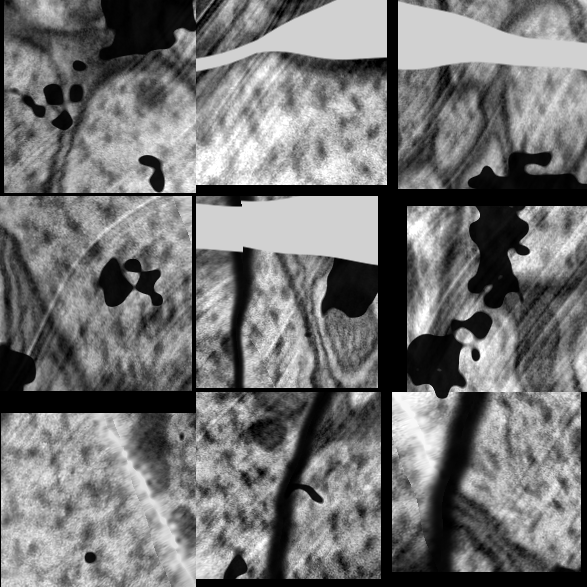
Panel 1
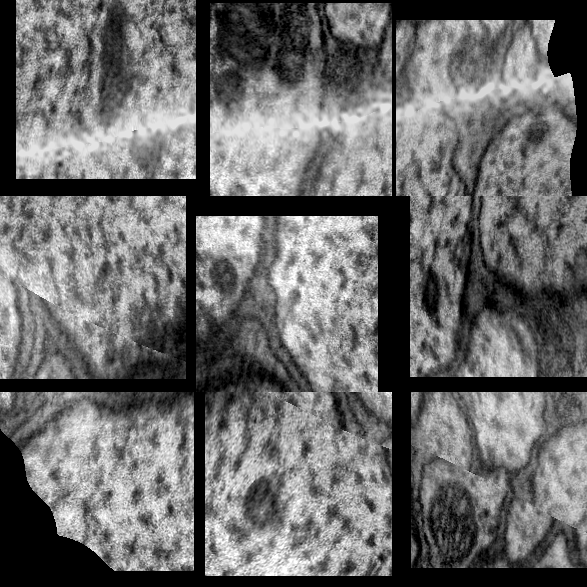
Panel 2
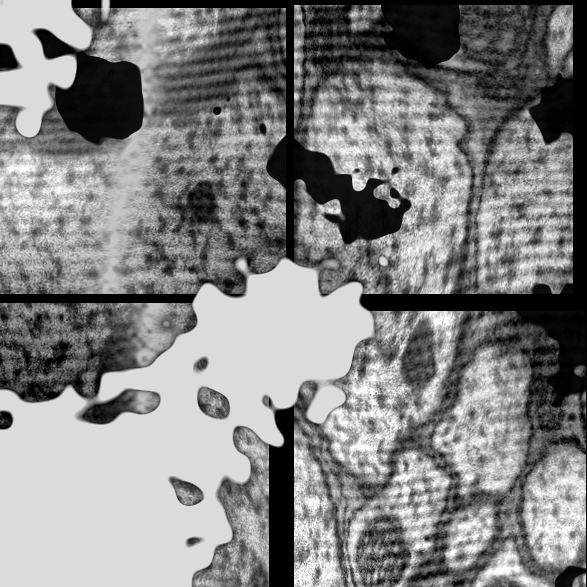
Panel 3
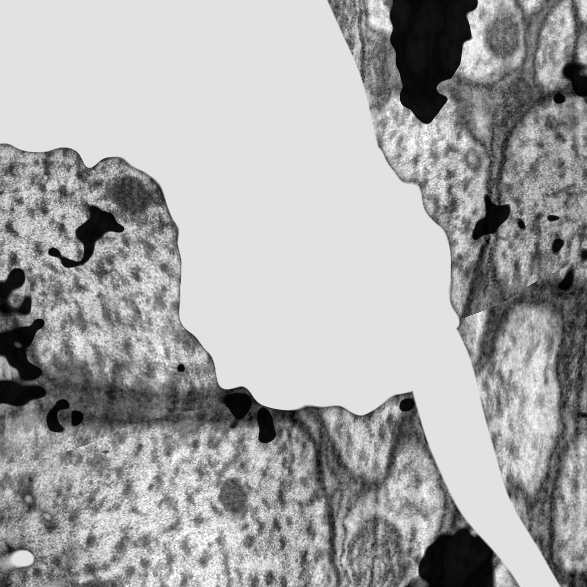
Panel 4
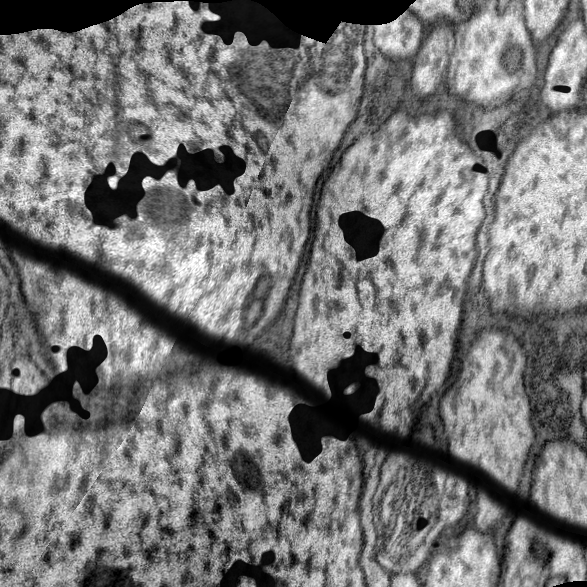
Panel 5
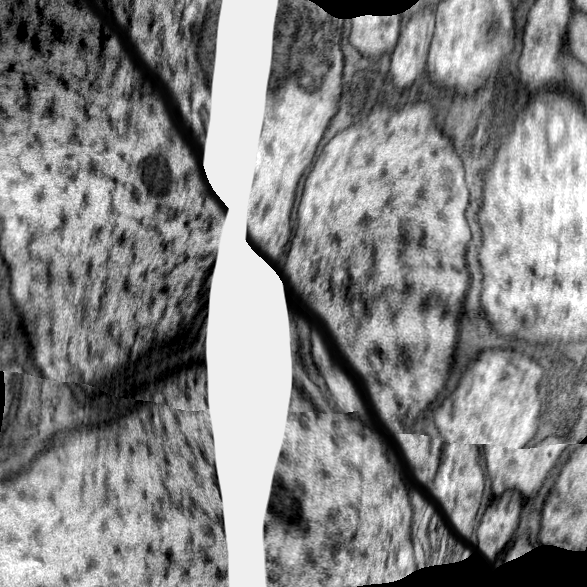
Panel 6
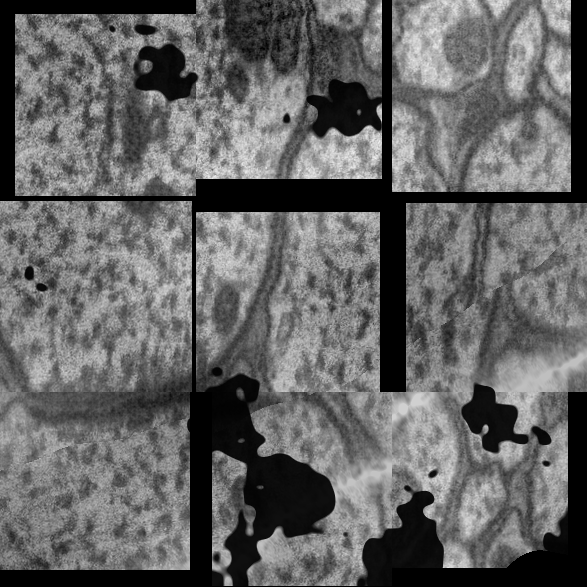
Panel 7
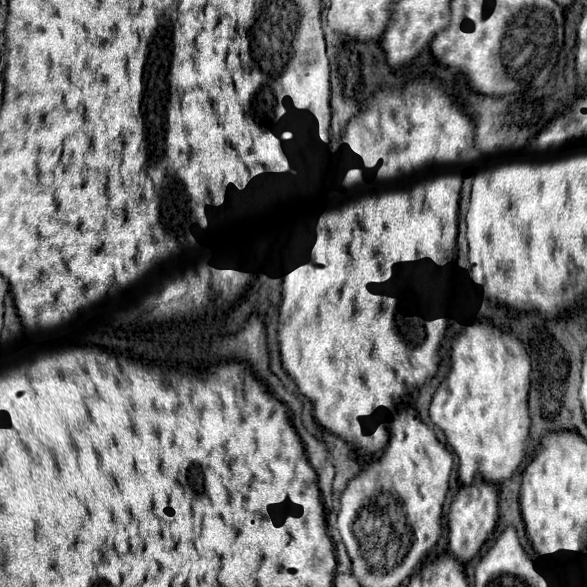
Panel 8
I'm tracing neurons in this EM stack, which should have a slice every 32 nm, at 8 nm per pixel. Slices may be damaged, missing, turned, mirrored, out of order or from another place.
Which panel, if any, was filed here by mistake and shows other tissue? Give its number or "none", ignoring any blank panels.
none

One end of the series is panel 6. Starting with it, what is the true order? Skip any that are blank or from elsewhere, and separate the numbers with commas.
6, 5, 4, 7, 2, 1, 3, 8

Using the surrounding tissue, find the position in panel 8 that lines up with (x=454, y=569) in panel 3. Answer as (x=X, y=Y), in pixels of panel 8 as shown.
(x=460, y=556)

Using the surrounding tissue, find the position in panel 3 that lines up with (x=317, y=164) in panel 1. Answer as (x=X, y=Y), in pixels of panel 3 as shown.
(x=56, y=241)

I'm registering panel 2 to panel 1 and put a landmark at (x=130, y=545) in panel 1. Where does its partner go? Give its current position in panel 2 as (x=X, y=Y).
(x=71, y=102)

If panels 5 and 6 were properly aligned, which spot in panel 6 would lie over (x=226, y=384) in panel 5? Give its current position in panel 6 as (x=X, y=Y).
(x=159, y=394)

